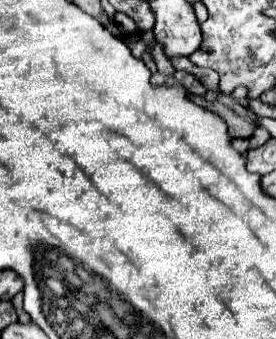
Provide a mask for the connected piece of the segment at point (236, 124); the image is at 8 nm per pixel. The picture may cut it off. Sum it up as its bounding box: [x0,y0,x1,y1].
[187,92,255,138]

